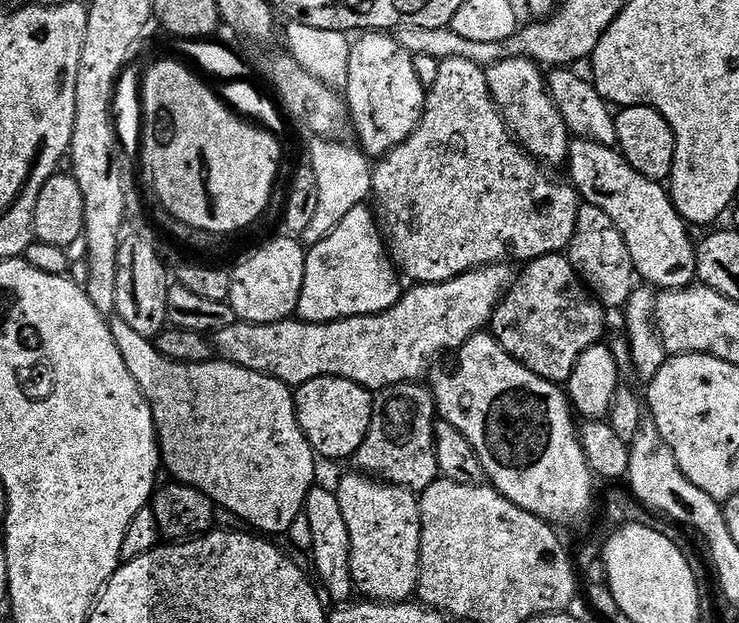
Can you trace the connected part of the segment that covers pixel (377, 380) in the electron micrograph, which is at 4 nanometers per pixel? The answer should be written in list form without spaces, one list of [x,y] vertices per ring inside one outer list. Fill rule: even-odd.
[[[504,262],[487,264],[485,268],[475,268],[446,282],[416,284],[409,292],[407,289],[390,310],[369,316],[331,320],[325,324],[308,324],[299,318],[273,324],[237,321],[213,333],[213,349],[225,363],[272,376],[289,386],[299,386],[323,376],[337,376],[373,393],[381,392],[395,384],[427,377],[447,352],[455,353],[467,340],[483,333],[491,325],[500,299],[512,286],[514,272],[507,267]]]

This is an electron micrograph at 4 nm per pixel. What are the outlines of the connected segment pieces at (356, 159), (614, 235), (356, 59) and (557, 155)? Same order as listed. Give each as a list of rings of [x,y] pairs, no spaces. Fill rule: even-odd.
[[[312,138],[308,144],[307,163],[314,170],[314,178],[318,178],[318,206],[314,210],[314,218],[310,218],[310,226],[302,233],[305,245],[311,246],[322,242],[354,206],[365,203],[372,195],[372,169],[369,157],[359,147],[333,142],[331,139]]]
[[[593,204],[581,205],[575,236],[566,249],[566,255],[580,279],[605,309],[623,309],[636,287],[635,268],[624,236],[613,227],[612,219],[604,210]]]
[[[368,30],[360,38],[350,50],[346,89],[350,128],[360,139],[359,147],[369,157],[379,158],[410,138],[424,113],[426,90],[418,82],[418,74],[414,74],[412,53],[396,41],[395,35],[384,30]]]
[[[511,56],[497,64],[487,65],[486,82],[516,143],[545,166],[567,165],[570,133],[562,114],[558,114],[558,106],[554,106],[554,98],[548,92],[545,69],[535,60]]]

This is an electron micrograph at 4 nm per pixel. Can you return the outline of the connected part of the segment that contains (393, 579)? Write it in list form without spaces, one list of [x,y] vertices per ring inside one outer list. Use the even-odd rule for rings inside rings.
[[[367,474],[355,475],[342,477],[340,485],[335,485],[334,488],[338,506],[342,506],[342,518],[346,518],[346,526],[350,530],[350,570],[355,591],[361,597],[381,604],[399,604],[411,601],[420,583],[420,501],[417,493],[410,488],[400,488],[396,484],[385,484]]]

